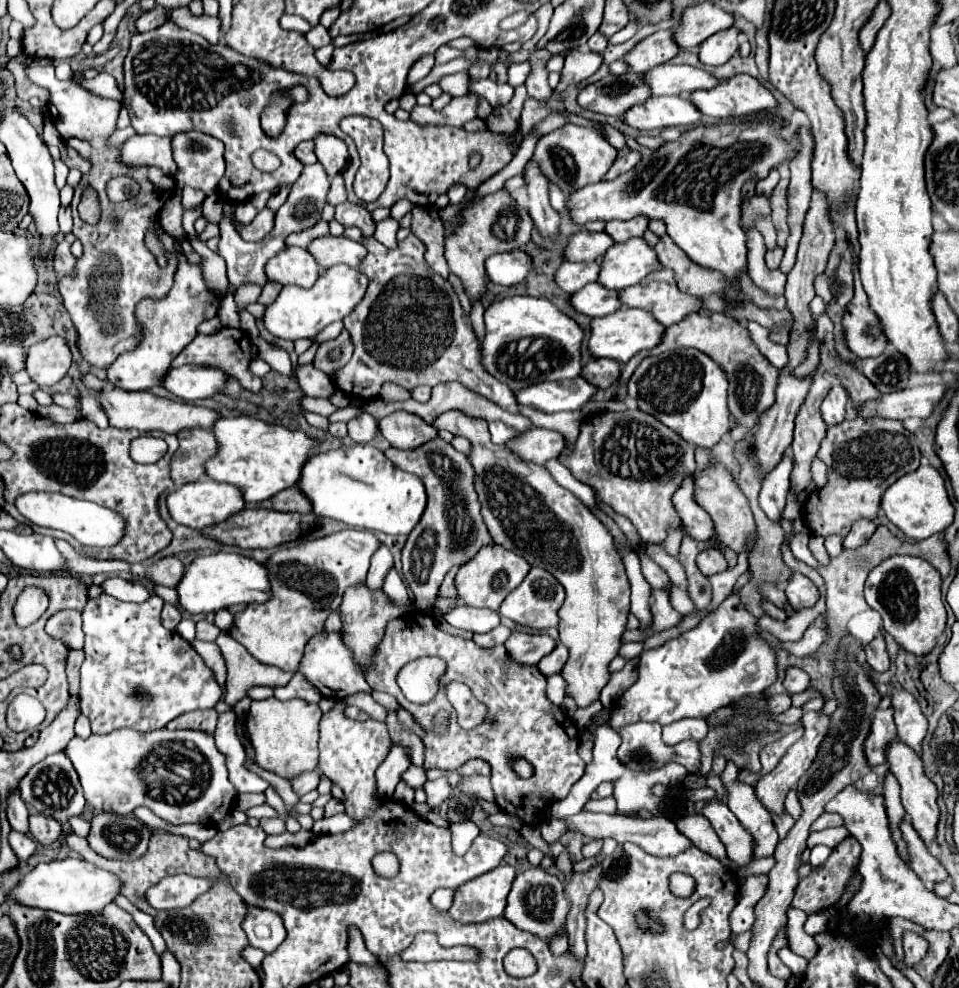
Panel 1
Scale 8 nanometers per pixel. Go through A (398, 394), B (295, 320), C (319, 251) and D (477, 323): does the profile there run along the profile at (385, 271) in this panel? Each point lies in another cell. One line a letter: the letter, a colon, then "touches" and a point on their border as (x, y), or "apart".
A: touches (394, 384)
B: touches (362, 295)
C: touches (365, 252)
D: touches (473, 331)

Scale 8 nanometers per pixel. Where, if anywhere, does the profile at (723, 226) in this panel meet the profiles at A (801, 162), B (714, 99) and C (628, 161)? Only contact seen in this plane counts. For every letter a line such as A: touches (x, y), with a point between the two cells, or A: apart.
A: touches (795, 154)
B: touches (729, 119)
C: touches (622, 173)

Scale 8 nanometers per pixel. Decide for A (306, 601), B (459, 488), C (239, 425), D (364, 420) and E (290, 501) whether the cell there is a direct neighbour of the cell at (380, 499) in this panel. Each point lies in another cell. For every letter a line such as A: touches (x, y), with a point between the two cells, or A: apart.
A: touches (360, 529)
B: touches (422, 484)
C: touches (301, 468)
D: touches (361, 443)
E: touches (305, 496)

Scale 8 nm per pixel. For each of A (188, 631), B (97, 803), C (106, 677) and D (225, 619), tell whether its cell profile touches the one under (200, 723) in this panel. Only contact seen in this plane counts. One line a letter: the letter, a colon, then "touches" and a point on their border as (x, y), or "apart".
A: apart
B: touches (191, 729)
C: touches (189, 712)
D: apart

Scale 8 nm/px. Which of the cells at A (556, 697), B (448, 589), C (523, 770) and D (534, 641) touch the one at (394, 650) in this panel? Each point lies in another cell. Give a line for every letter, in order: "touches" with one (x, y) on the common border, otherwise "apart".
A: touches (547, 695)
B: apart
C: touches (527, 761)
D: touches (517, 660)

